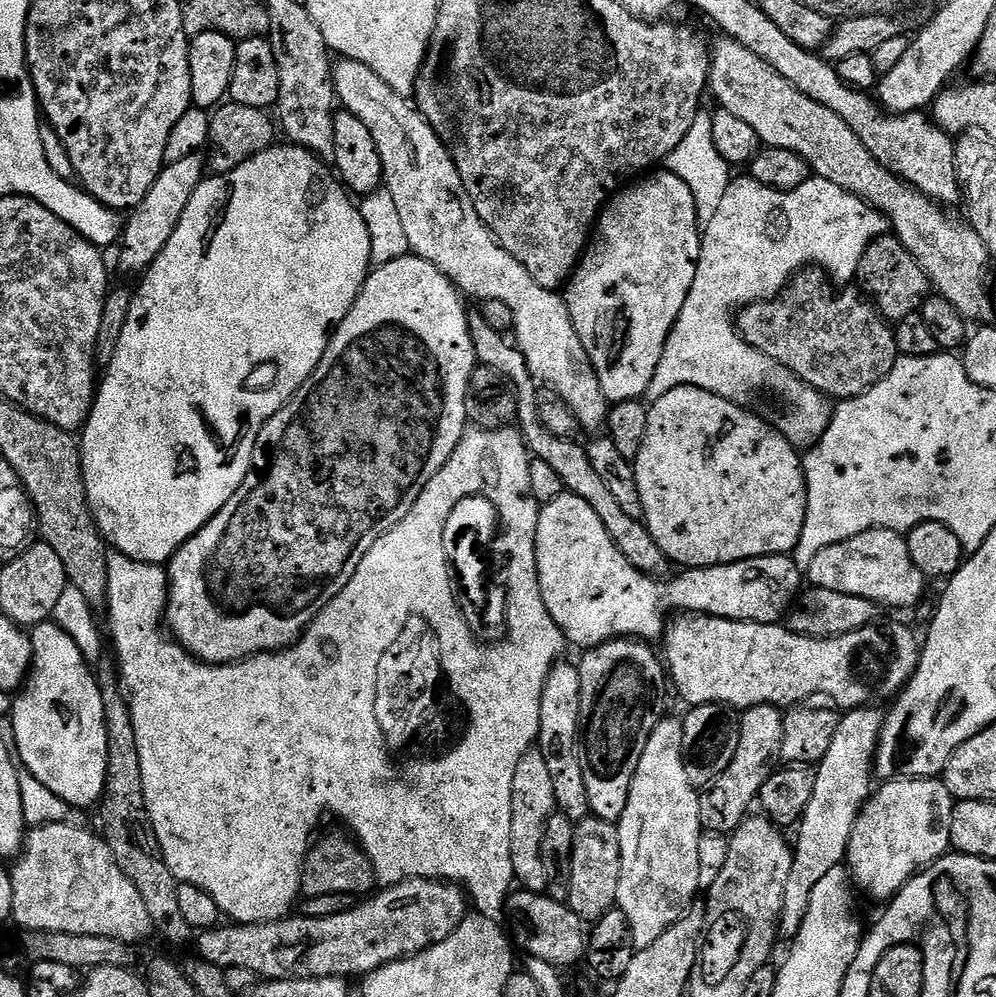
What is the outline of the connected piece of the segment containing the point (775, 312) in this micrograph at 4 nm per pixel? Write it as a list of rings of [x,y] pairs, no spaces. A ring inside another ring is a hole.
[[[802,268],[774,298],[759,300],[740,309],[735,317],[736,328],[741,338],[754,346],[754,350],[762,350],[766,358],[774,358],[774,362],[786,366],[786,370],[790,370],[802,382],[814,386],[814,390],[833,401],[861,396],[870,390],[870,386],[882,382],[890,370],[894,370],[898,353],[893,325],[881,316],[863,291],[853,288],[848,286],[837,290],[821,268]]]

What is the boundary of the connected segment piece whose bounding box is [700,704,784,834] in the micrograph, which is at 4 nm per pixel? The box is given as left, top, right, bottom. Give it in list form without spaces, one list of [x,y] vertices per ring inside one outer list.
[[[773,704],[743,709],[734,762],[722,770],[720,777],[708,785],[700,798],[700,826],[705,833],[731,834],[743,820],[748,819],[766,778],[770,778],[778,767],[783,729],[784,712]]]

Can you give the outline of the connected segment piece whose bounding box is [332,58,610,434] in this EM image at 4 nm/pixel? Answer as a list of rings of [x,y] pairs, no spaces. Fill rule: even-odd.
[[[337,59],[332,70],[332,85],[336,87],[339,107],[354,114],[354,118],[359,118],[366,125],[366,130],[374,134],[374,142],[378,146],[378,155],[382,158],[384,167],[383,187],[390,198],[394,198],[406,233],[409,253],[429,260],[435,268],[442,270],[442,274],[446,274],[446,278],[465,297],[473,296],[476,299],[473,301],[476,302],[506,302],[506,306],[510,306],[510,314],[514,314],[514,343],[522,350],[526,366],[530,366],[530,374],[543,387],[554,389],[564,399],[566,406],[574,410],[574,418],[578,418],[585,433],[599,433],[608,423],[610,405],[602,394],[602,386],[590,362],[590,354],[586,354],[586,346],[582,346],[582,338],[578,338],[578,330],[574,330],[567,299],[559,291],[538,286],[532,275],[505,248],[496,243],[492,231],[482,222],[478,210],[474,210],[474,202],[458,174],[458,166],[452,161],[449,145],[441,140],[411,99],[402,94],[394,94],[394,90],[386,86],[386,82],[382,82],[382,78],[374,74],[374,70],[370,70],[370,66],[362,66],[362,62],[357,60]]]

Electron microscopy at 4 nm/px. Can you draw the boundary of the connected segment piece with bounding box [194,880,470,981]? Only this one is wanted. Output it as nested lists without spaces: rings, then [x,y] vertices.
[[[404,880],[380,891],[371,898],[361,899],[342,914],[330,914],[330,918],[296,914],[297,916],[293,915],[291,918],[272,920],[269,924],[235,923],[228,926],[232,928],[217,926],[211,930],[201,931],[194,948],[200,951],[197,952],[199,959],[214,966],[225,970],[241,968],[252,973],[253,977],[263,978],[265,981],[321,980],[331,976],[363,978],[384,964],[404,960],[408,956],[417,956],[422,950],[450,938],[450,934],[454,934],[456,927],[470,912],[470,904],[465,893],[457,885],[443,880]]]

